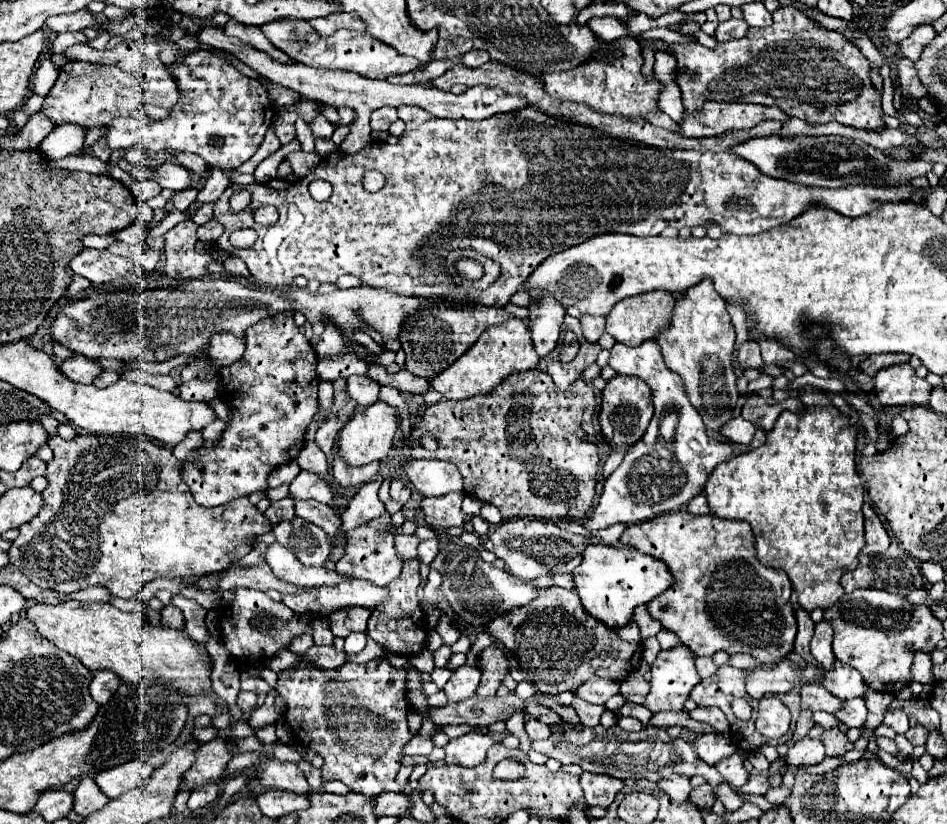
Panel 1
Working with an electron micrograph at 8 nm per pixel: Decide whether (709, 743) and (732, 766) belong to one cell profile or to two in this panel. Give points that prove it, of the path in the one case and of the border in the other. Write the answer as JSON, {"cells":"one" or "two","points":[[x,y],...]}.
{"cells":"two","points":[[716,767],[716,764],[719,764],[722,760],[724,760],[724,758],[727,758],[728,756],[731,756],[732,754],[738,752]]}

